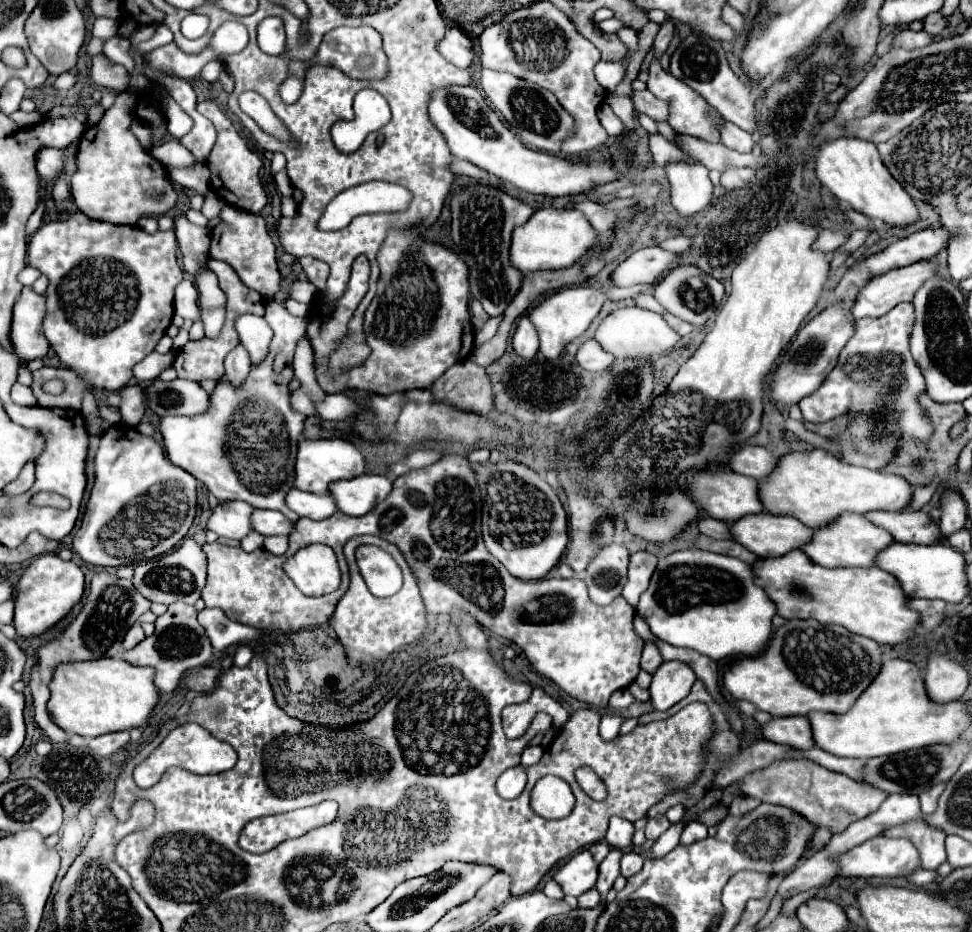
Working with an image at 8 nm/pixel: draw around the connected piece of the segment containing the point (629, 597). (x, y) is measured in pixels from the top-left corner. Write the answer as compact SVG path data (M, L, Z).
M638 551L630 555L630 567L628 567L628 583L622 591L622 597L630 605L638 605L640 595L648 589L650 577L658 565L658 557L648 551Z

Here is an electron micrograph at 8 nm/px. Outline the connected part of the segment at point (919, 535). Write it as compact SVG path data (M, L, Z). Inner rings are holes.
M870 511L868 521L882 525L900 543L930 545L940 537L938 525L924 511Z

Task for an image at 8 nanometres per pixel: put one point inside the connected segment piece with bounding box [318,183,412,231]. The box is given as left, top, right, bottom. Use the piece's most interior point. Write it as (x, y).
(369, 197)

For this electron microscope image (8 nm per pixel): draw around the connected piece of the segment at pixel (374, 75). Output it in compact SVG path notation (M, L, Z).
M370 27L332 29L320 43L314 63L330 63L354 79L380 79L386 75L386 55L382 51L382 37Z

